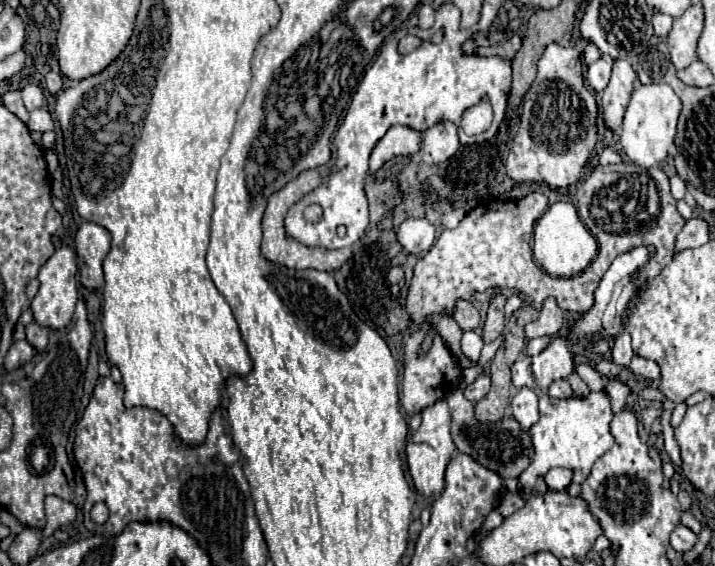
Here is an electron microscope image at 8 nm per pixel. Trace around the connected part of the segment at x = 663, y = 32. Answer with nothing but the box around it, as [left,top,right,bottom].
[652,12,672,40]

